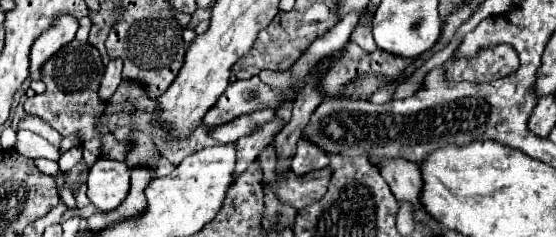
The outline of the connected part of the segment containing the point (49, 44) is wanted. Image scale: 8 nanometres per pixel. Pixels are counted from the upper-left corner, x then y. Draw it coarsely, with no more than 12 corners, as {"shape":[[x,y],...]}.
{"shape":[[60,18],[36,38],[30,52],[30,80],[74,40],[78,20]]}

